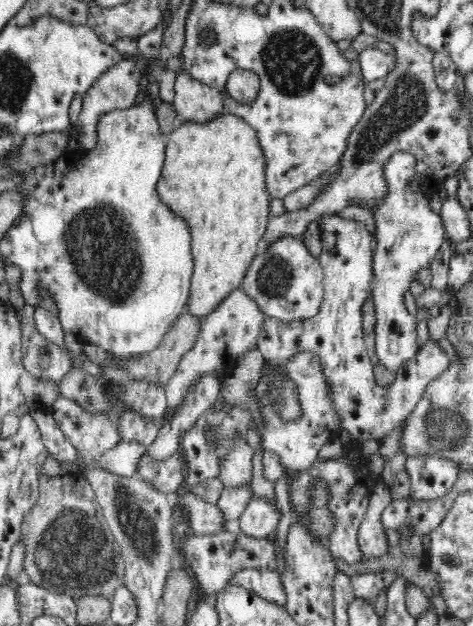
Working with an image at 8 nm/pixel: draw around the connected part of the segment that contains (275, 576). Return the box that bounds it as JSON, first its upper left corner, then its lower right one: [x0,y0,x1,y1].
[231,569,287,607]

